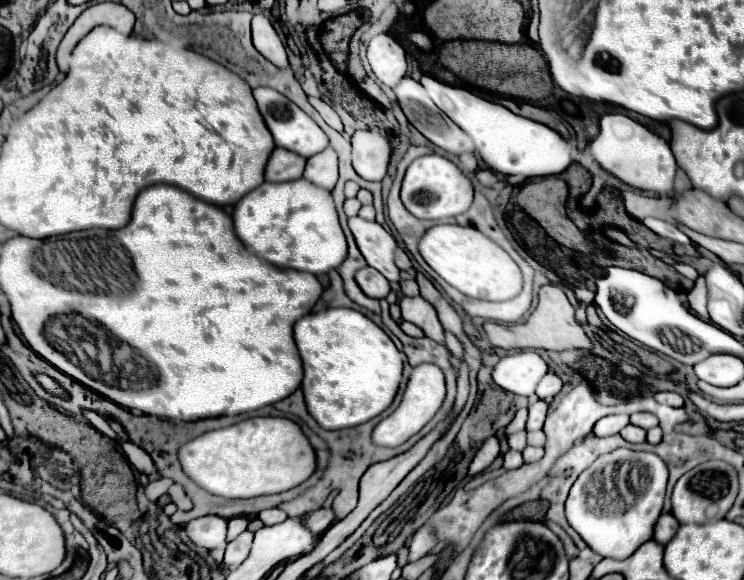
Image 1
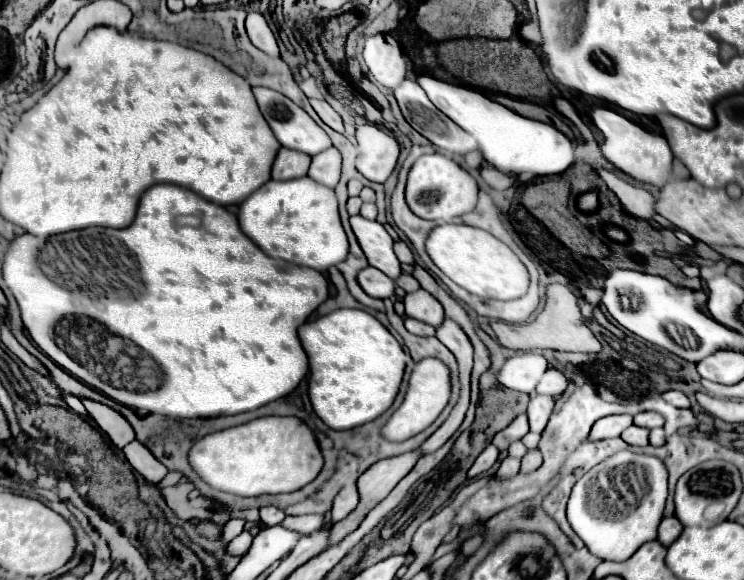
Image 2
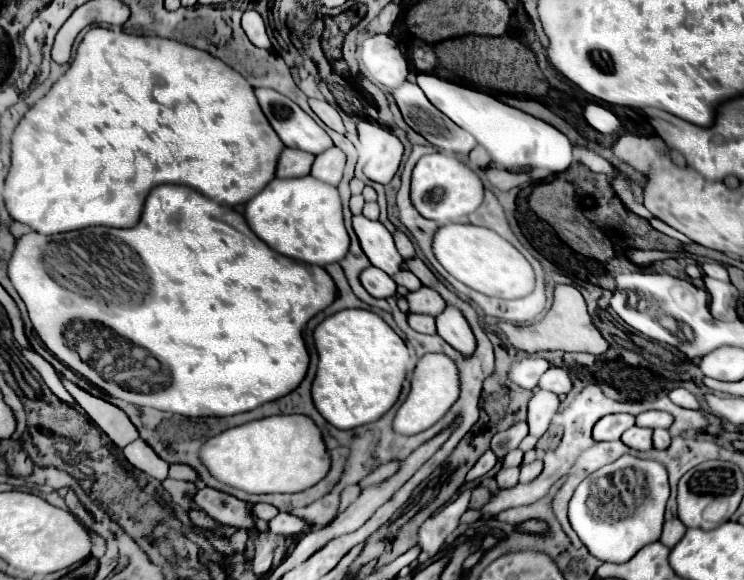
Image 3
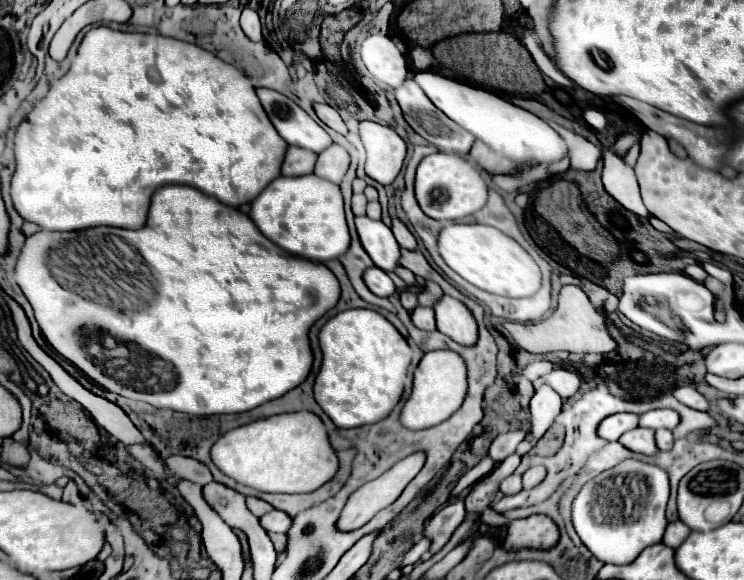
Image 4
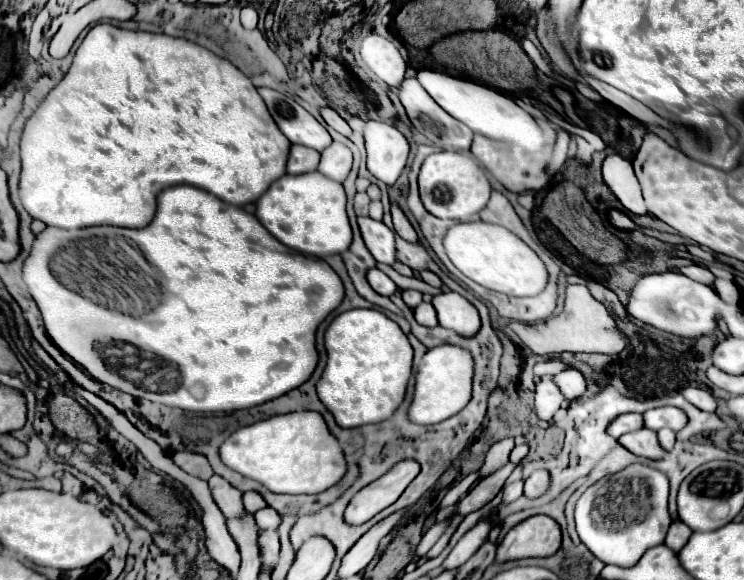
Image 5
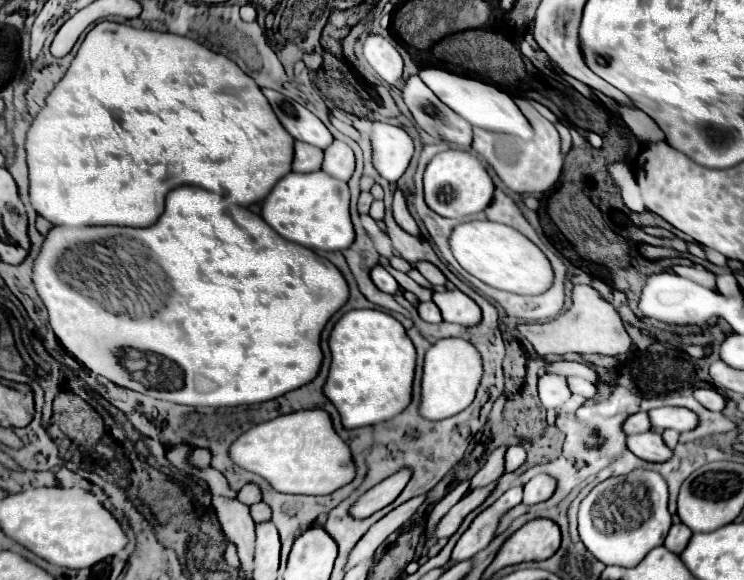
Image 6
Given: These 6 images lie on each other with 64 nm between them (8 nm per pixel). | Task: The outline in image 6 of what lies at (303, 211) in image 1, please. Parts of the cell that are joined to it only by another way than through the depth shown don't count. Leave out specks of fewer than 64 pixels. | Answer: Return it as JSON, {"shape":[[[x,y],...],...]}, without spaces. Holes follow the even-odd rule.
{"shape":[[[326,172],[310,174],[286,174],[272,192],[264,198],[262,218],[288,242],[300,244],[310,250],[336,252],[346,250],[354,240],[354,228],[350,222],[350,192],[346,182],[328,176]]]}

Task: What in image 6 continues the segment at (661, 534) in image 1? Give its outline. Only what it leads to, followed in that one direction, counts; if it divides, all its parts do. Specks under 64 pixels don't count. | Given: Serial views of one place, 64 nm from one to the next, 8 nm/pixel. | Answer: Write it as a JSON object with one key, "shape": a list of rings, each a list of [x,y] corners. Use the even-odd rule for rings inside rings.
{"shape":[[[672,524],[670,532],[668,532],[668,536],[666,536],[664,546],[666,546],[670,552],[680,554],[680,552],[686,548],[690,536],[692,536],[692,530],[690,530],[690,528],[686,528],[684,524]]]}

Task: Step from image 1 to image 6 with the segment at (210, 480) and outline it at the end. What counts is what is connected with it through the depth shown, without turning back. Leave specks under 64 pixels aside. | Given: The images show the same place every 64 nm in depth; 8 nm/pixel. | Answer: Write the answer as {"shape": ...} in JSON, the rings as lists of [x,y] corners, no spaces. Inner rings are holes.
{"shape":[[[300,410],[256,424],[248,432],[240,434],[234,440],[234,444],[230,444],[228,456],[236,466],[262,476],[264,480],[268,480],[272,488],[276,488],[276,492],[284,492],[284,494],[330,494],[340,486],[348,484],[356,472],[352,464],[350,448],[334,432],[332,420],[324,410]]]}

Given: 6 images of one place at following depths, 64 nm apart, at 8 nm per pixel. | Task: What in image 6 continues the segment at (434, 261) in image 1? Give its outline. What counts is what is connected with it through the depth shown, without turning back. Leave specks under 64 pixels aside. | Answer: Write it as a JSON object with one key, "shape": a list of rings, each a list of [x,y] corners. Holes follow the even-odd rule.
{"shape":[[[472,220],[466,224],[458,224],[452,230],[448,242],[458,264],[468,274],[492,288],[512,294],[540,294],[552,286],[554,274],[548,258],[536,244],[532,244],[526,236],[510,226],[490,220]]]}

